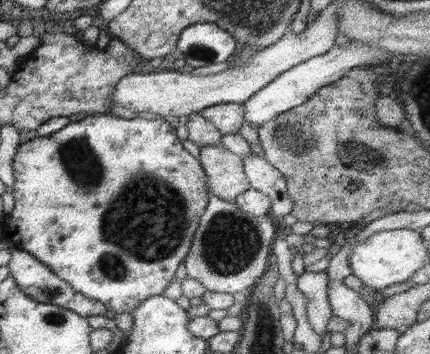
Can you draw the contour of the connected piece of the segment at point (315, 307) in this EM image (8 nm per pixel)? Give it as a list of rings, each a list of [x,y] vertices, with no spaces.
[[[325,271],[303,272],[296,279],[296,288],[307,297],[307,321],[309,321],[309,326],[311,326],[317,335],[322,335],[325,331],[327,332],[327,320],[333,316],[327,300],[327,282],[328,277]]]

